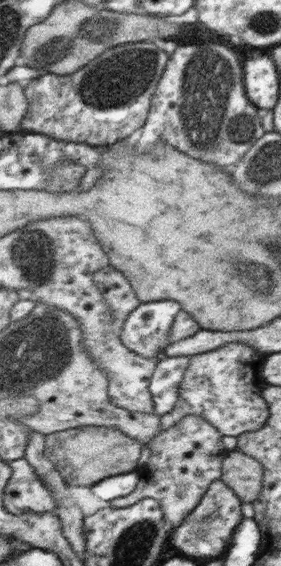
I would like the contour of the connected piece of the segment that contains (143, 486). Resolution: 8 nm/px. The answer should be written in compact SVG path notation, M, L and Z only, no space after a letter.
M185 416L176 427L159 432L147 443L151 455L139 473L141 481L127 496L110 500L109 506L127 508L142 499L153 498L159 501L165 522L177 528L199 506L209 487L224 476L224 460L230 450L223 444L223 439L220 430L205 418Z

